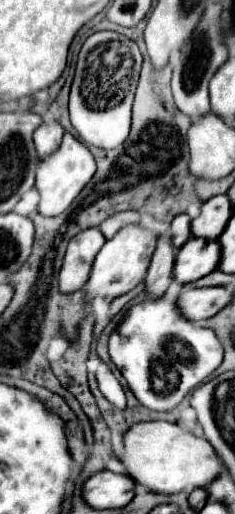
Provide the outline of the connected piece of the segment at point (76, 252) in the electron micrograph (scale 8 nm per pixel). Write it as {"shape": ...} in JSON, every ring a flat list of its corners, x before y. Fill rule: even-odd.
{"shape":[[96,227,80,231,68,243,68,251,66,251,60,277,58,277,62,293,74,293,86,285,92,271,94,257,102,249,104,243,106,239]]}

